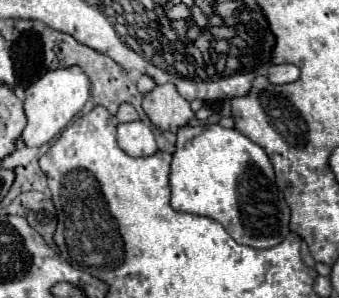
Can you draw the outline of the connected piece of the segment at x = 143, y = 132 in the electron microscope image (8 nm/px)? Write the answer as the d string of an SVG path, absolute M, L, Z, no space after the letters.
M141 121L119 123L117 125L117 143L131 157L145 157L145 155L153 155L157 151L151 129Z

